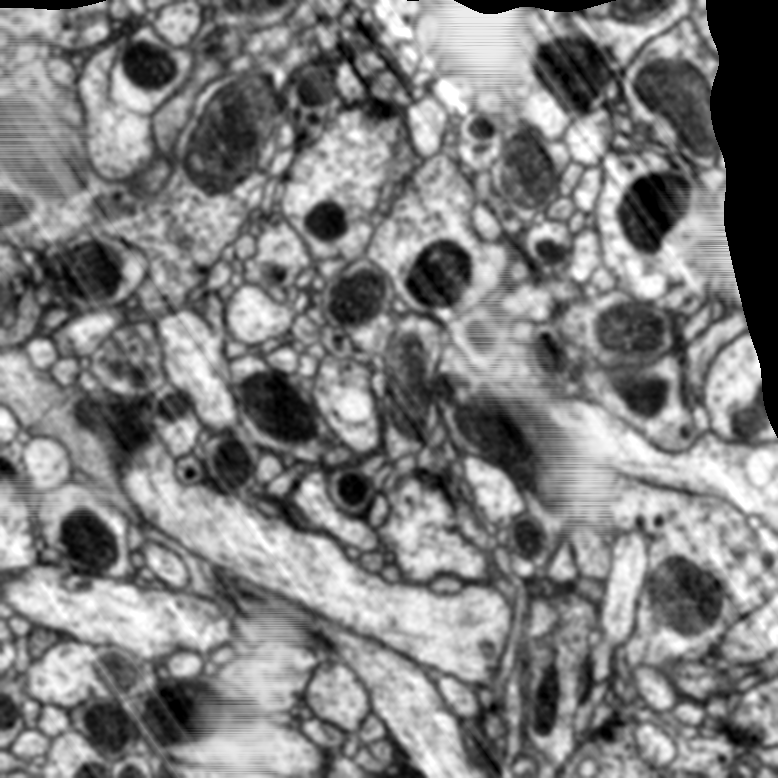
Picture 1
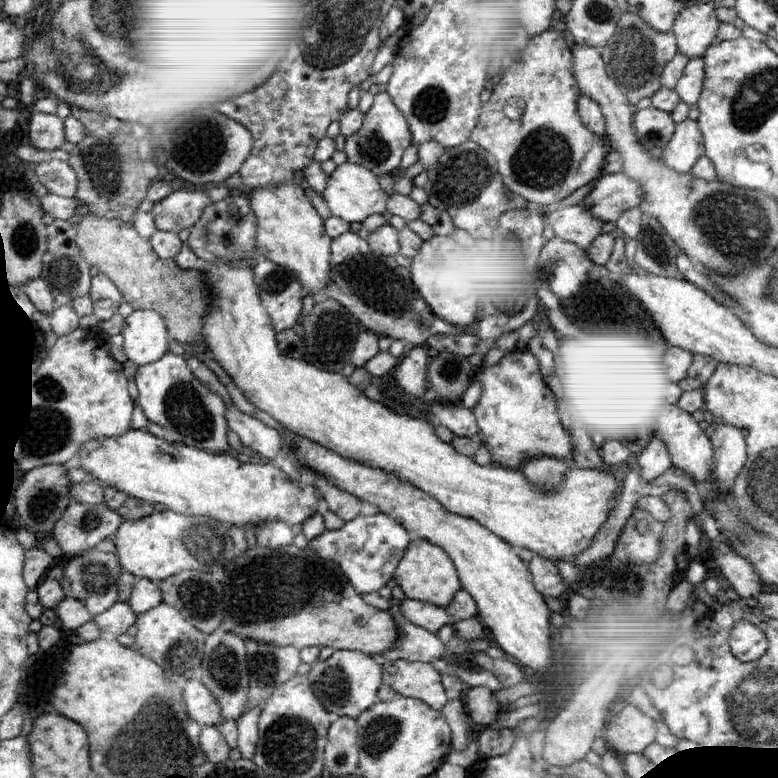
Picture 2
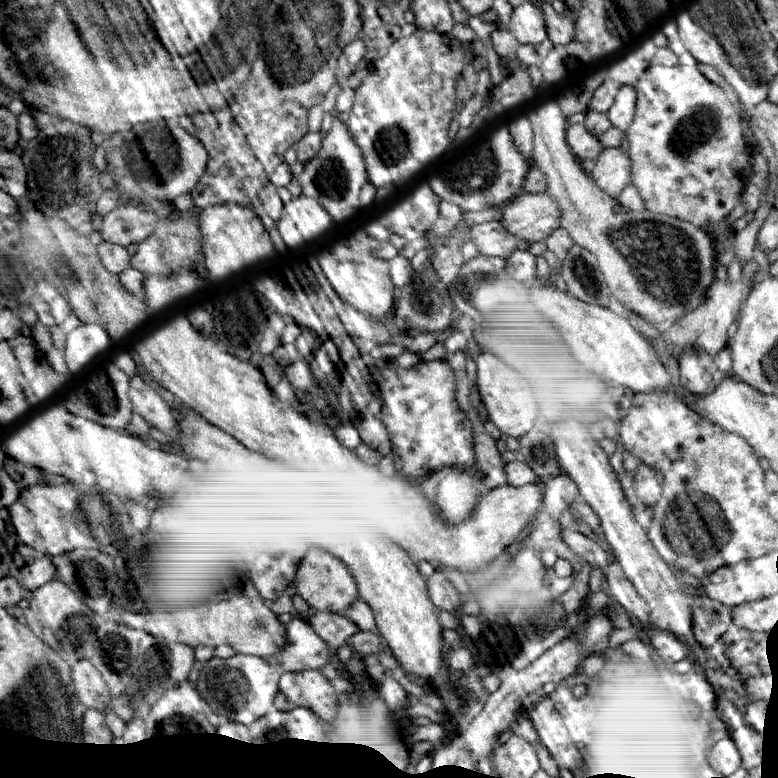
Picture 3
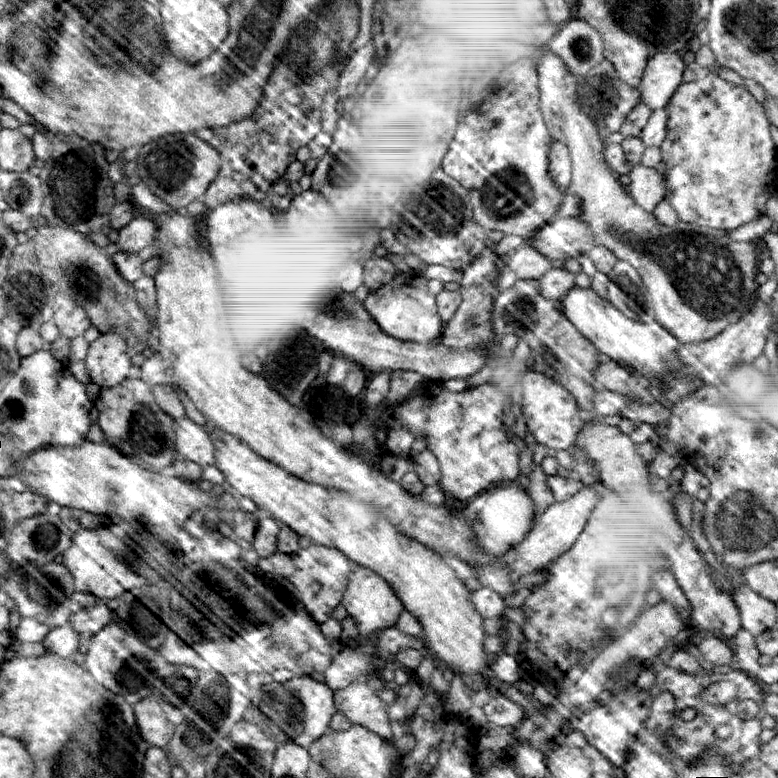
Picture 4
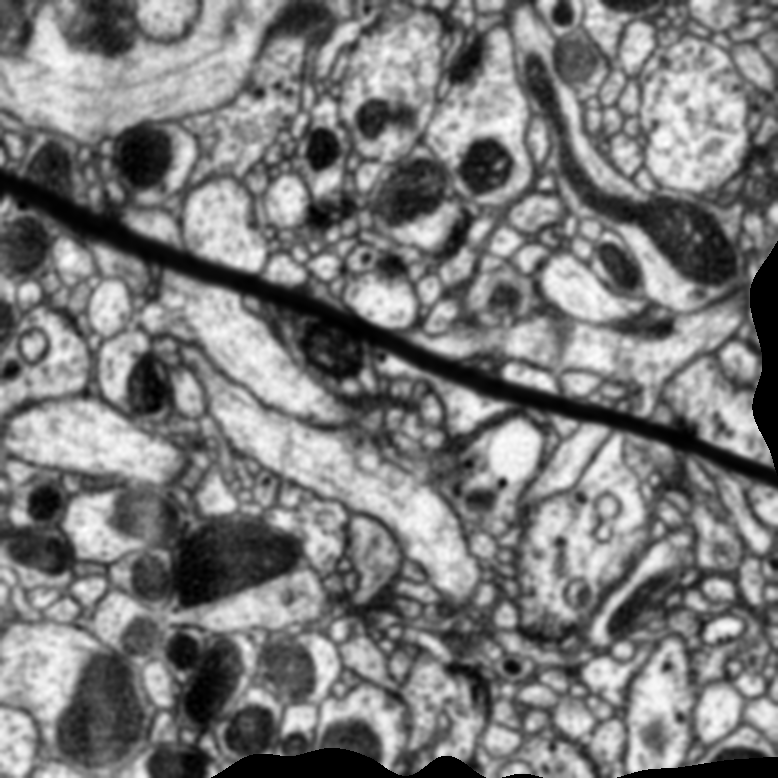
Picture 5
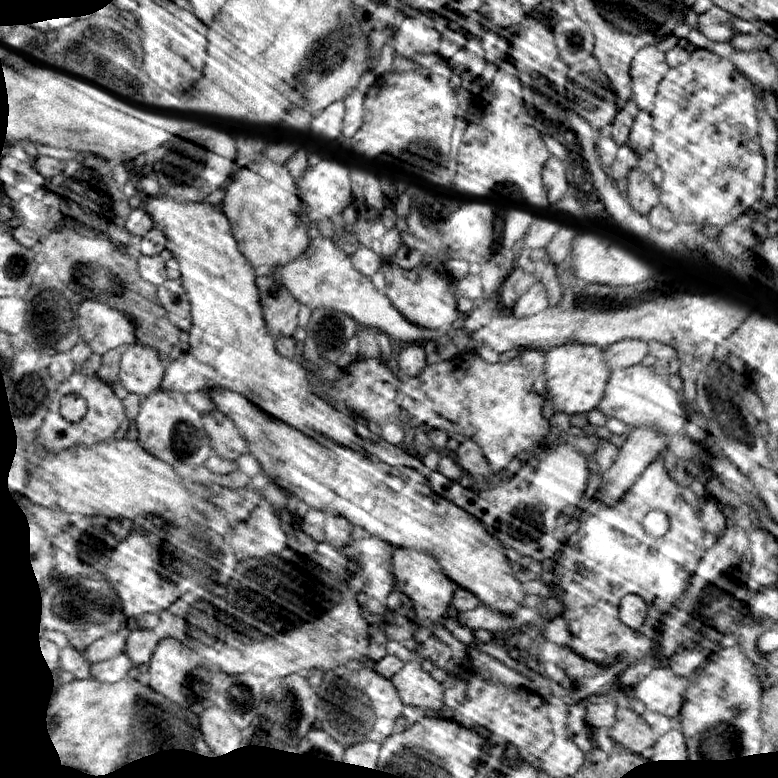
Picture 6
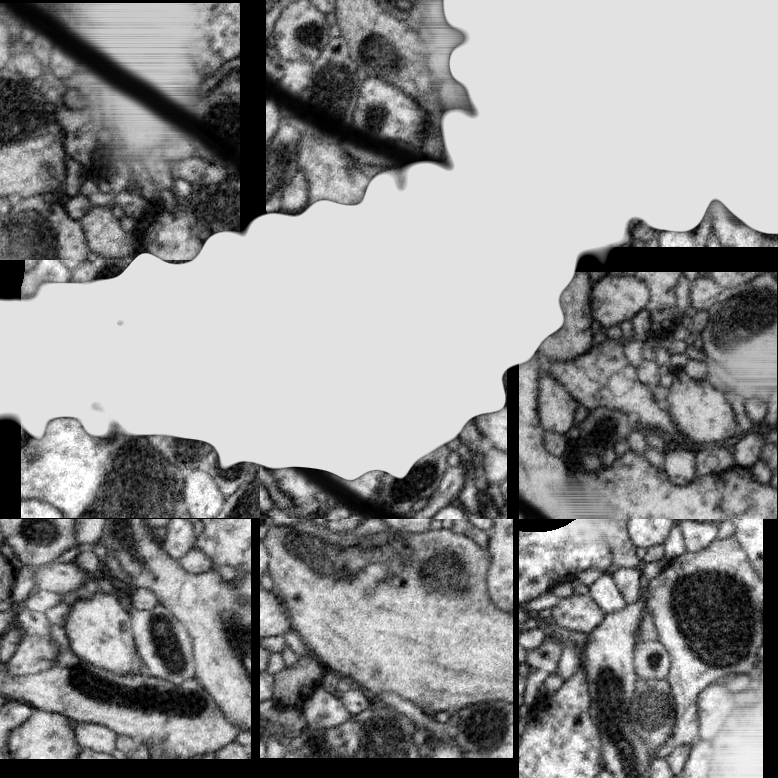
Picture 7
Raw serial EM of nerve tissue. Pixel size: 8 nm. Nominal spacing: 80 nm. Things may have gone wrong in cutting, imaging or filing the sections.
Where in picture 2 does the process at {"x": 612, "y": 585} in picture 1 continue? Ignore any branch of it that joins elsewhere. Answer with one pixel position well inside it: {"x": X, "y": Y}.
{"x": 731, "y": 449}

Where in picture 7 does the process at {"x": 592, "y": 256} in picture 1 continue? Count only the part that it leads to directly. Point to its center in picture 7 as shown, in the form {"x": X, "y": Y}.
{"x": 181, "y": 538}

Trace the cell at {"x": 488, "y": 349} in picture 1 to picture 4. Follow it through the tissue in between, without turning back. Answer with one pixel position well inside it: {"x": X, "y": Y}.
{"x": 527, "y": 263}

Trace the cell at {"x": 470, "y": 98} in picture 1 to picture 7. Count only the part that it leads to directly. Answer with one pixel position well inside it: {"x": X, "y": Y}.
{"x": 578, "y": 613}

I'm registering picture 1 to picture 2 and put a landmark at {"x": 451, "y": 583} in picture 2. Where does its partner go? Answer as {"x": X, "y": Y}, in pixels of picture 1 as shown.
{"x": 359, "y": 702}

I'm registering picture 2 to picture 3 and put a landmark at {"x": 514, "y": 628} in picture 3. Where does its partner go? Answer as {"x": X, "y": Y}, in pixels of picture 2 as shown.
{"x": 615, "y": 601}

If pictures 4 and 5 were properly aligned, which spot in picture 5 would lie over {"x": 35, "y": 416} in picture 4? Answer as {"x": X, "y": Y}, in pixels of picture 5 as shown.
{"x": 33, "y": 377}

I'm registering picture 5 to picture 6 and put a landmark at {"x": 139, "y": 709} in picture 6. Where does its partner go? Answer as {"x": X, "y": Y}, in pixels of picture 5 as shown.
{"x": 82, "y": 654}

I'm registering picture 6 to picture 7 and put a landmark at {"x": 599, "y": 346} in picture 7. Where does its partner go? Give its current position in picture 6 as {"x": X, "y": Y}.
{"x": 311, "y": 241}

